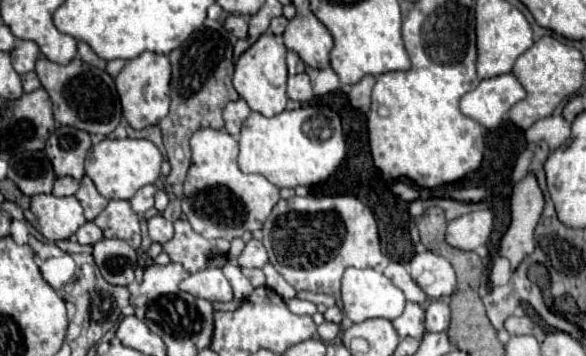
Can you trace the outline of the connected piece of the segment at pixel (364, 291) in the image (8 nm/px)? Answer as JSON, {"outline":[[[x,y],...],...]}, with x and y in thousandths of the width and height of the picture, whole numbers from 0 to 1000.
{"outline":[[[594,750],[594,761],[587,761],[584,778],[584,851],[587,851],[587,879],[601,907],[618,907],[625,896],[642,896],[642,890],[655,890],[655,896],[676,896],[686,885],[693,840],[689,823],[648,761],[642,756],[608,756],[608,750]]]}

